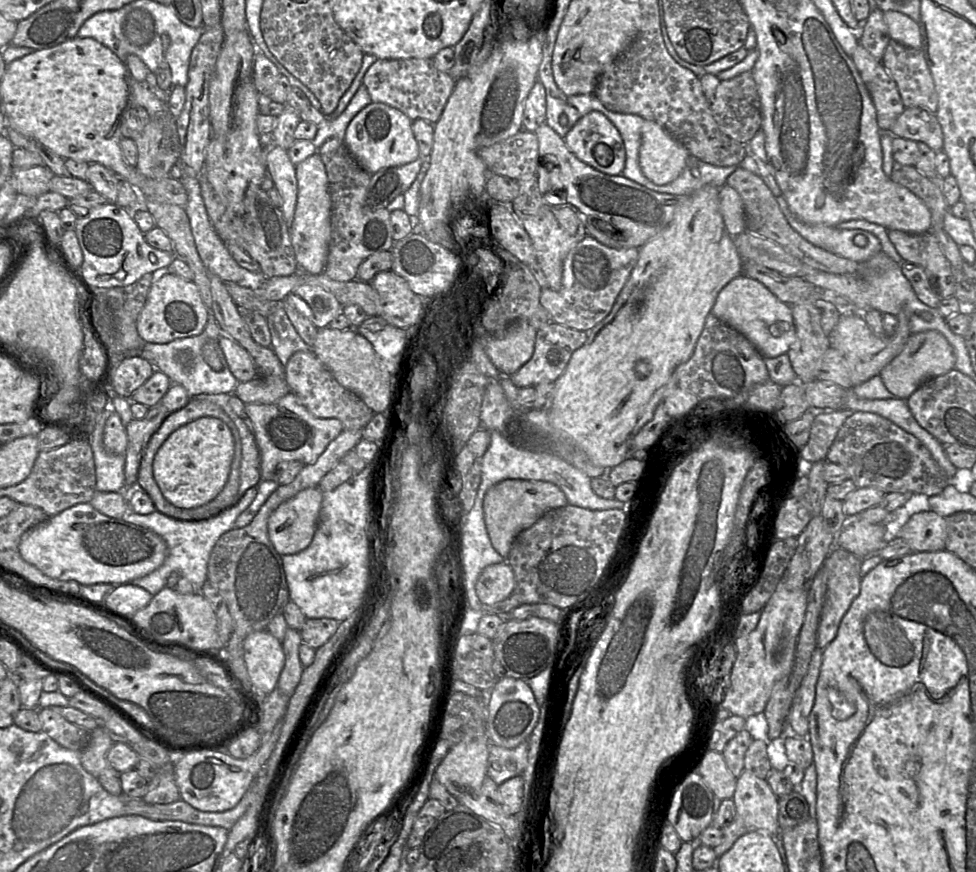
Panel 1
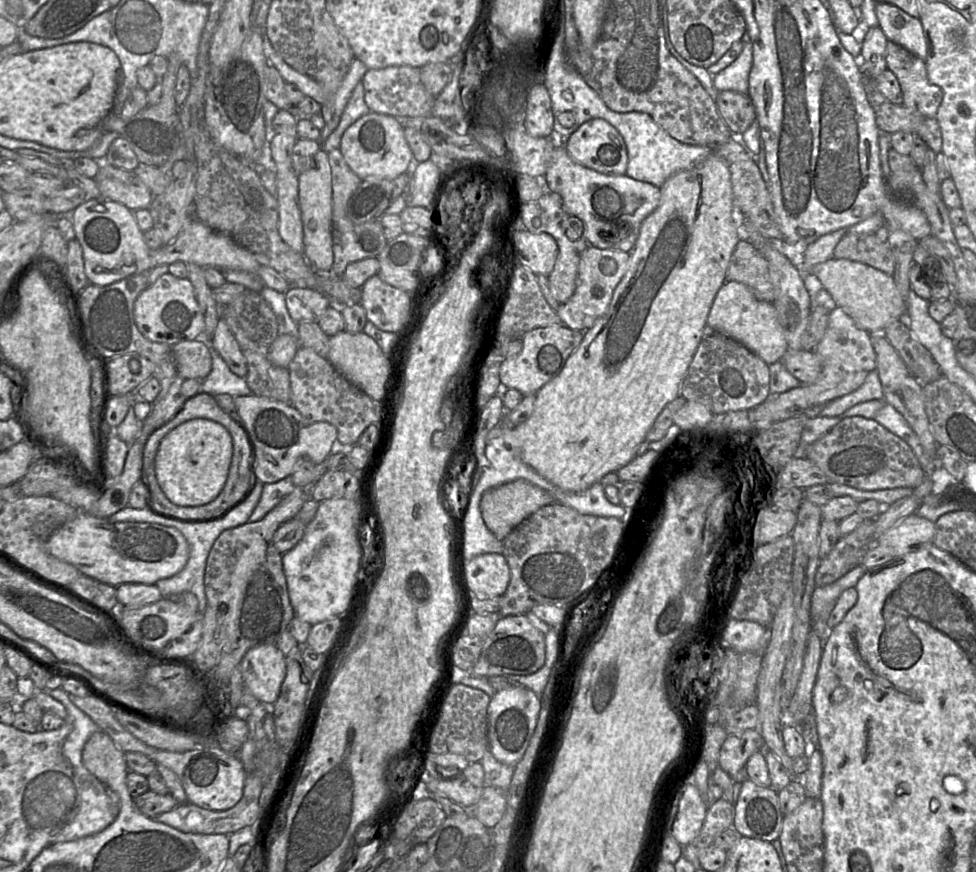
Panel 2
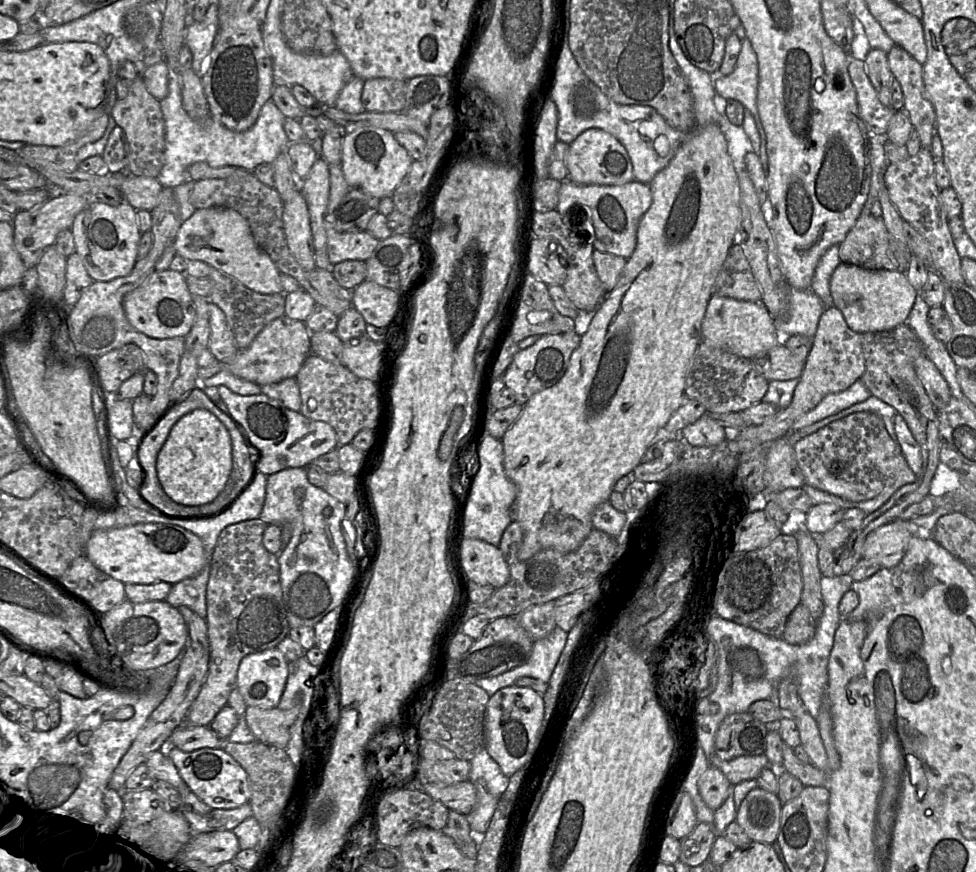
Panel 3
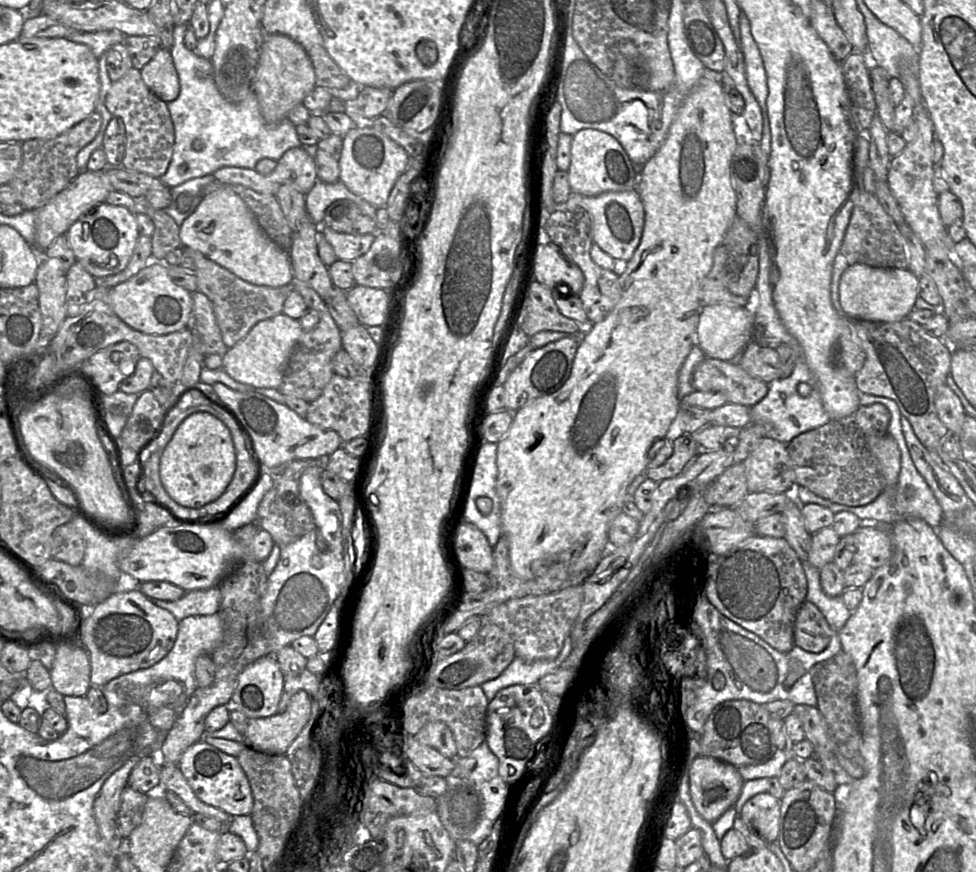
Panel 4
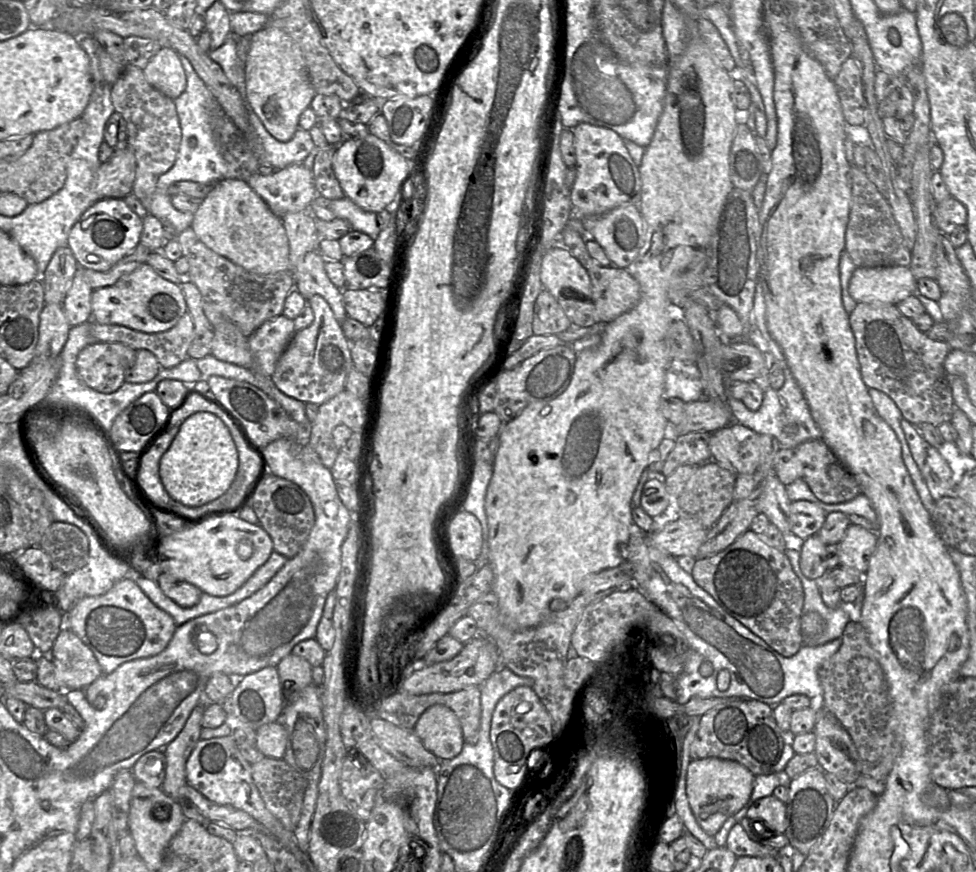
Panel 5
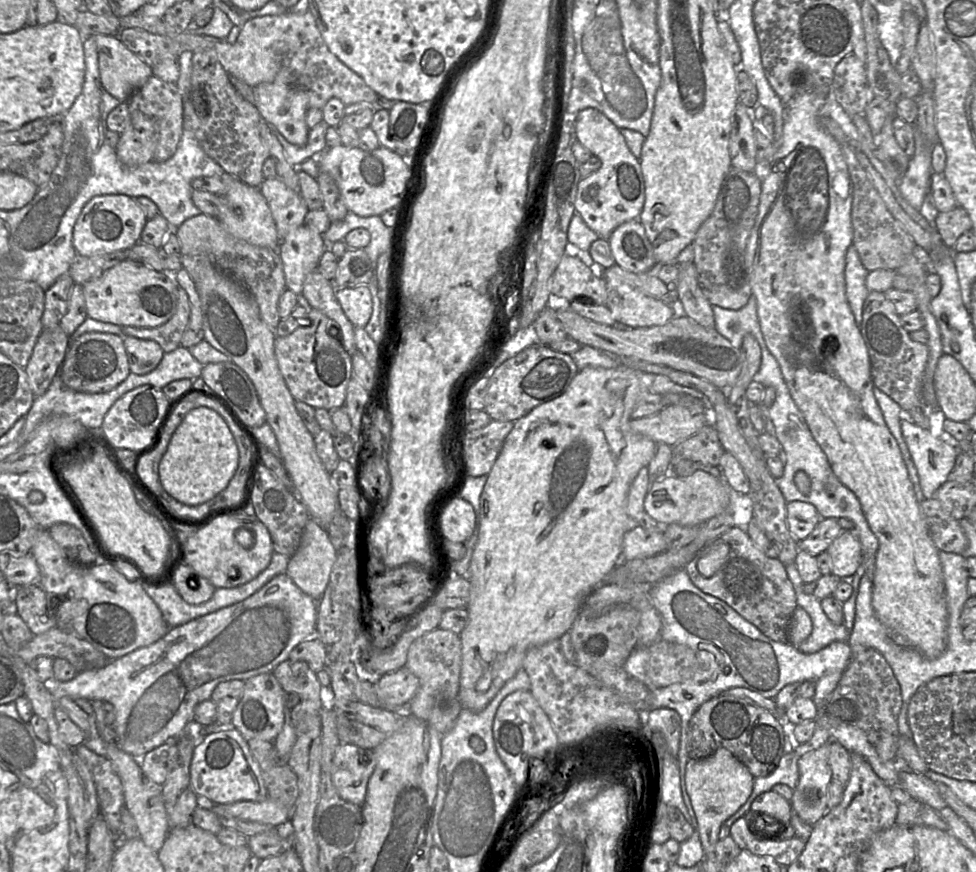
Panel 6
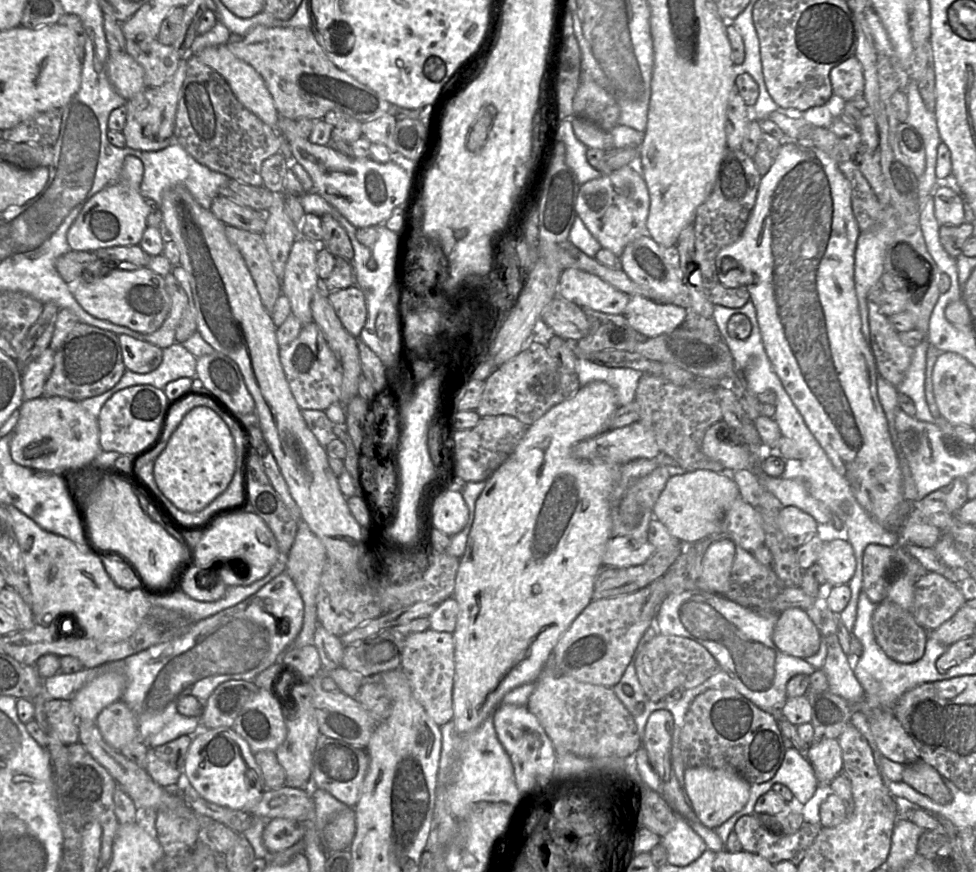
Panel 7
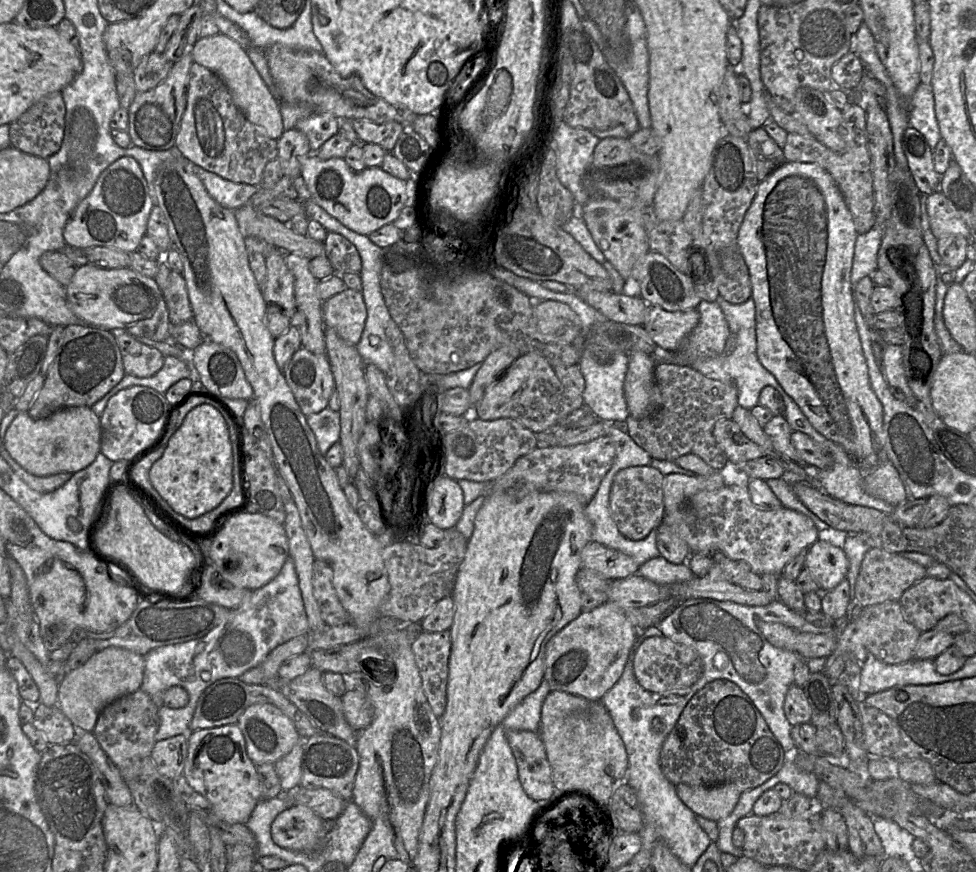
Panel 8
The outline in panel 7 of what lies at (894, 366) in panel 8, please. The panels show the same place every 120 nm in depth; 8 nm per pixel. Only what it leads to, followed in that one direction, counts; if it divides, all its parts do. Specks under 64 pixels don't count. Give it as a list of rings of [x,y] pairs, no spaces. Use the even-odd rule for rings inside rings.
[[[922,341],[914,348],[912,361],[902,382],[896,386],[897,391],[908,395],[916,408],[915,417],[918,420],[935,423],[935,418],[929,411],[925,396],[926,353],[929,343]]]

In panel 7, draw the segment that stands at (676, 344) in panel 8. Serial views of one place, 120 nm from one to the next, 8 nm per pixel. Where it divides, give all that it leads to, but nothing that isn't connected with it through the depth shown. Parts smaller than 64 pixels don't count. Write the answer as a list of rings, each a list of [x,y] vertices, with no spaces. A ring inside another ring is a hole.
[[[641,295],[629,297],[623,315],[630,326],[646,337],[670,332],[689,315],[686,303],[659,302]]]

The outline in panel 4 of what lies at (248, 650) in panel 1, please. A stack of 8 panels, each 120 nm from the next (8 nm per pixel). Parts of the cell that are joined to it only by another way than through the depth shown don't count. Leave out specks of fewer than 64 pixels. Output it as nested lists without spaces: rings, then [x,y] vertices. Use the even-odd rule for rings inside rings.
[[[274,655],[264,656],[239,674],[229,704],[248,719],[275,715],[284,690],[285,675]]]

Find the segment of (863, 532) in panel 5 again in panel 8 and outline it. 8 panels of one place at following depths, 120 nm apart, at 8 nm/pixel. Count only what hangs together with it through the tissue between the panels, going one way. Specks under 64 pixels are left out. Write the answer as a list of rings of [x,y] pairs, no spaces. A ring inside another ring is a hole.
[[[818,539],[806,551],[805,567],[822,593],[834,589],[847,576],[848,559],[842,548]]]

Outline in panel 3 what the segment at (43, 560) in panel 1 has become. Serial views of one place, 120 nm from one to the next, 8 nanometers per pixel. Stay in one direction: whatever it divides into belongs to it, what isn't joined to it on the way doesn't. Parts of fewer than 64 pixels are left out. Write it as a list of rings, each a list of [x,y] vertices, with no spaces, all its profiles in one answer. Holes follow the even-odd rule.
[[[136,524],[95,530],[84,547],[84,555],[101,571],[126,584],[166,582],[174,585],[198,574],[208,563],[201,539],[172,524]]]

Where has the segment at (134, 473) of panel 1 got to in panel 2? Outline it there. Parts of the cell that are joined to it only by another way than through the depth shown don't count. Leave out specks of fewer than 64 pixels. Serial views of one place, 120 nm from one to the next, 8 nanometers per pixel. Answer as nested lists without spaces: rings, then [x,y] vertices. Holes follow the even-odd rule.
[[[176,374],[165,397],[152,404],[149,416],[142,424],[152,425],[158,429],[173,418],[183,407],[187,398],[181,392],[181,386],[185,379]]]

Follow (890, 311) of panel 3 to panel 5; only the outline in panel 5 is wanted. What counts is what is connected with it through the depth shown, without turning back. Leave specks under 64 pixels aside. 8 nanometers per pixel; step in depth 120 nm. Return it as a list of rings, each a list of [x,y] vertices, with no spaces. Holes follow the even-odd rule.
[[[908,266],[857,267],[849,282],[849,294],[857,303],[896,305],[918,294],[917,284]]]

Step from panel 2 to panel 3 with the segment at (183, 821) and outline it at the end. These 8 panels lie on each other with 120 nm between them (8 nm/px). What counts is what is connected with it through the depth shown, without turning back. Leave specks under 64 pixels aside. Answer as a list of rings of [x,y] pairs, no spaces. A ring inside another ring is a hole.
[[[250,803],[234,809],[214,809],[207,814],[198,814],[182,810],[182,815],[189,823],[193,834],[219,831],[232,831],[241,822],[253,816]]]

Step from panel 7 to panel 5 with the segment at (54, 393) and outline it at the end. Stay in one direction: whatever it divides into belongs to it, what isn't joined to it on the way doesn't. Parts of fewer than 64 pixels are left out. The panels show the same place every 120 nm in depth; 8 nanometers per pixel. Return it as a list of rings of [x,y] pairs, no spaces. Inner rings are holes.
[[[95,342],[83,348],[76,360],[79,378],[90,388],[112,393],[124,383],[136,360],[136,350],[121,342]]]

